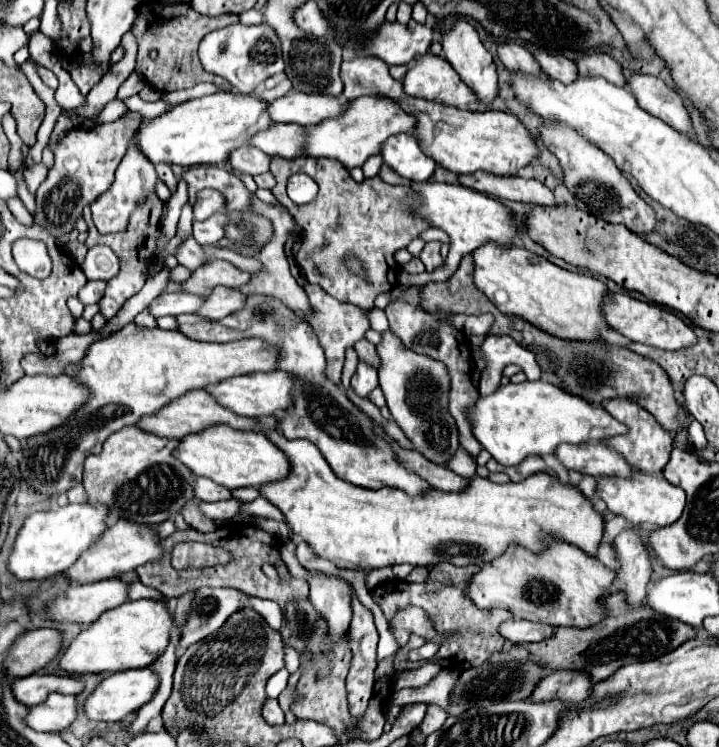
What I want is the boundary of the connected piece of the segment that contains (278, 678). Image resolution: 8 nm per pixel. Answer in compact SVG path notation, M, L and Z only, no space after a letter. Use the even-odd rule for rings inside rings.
M281 669L277 671L266 684L266 694L268 698L277 699L281 691L287 687L287 677L289 677L289 671L287 669Z

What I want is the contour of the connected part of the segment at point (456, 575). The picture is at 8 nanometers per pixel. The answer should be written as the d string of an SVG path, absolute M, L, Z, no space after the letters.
M439 563L431 569L429 581L427 583L407 583L401 579L393 579L383 587L377 587L371 591L373 599L379 603L383 615L387 621L393 619L393 613L407 605L417 605L423 607L431 619L435 619L435 631L437 633L449 633L445 641L441 641L441 647L437 651L437 659L451 659L451 661L469 661L475 667L483 665L493 657L493 653L499 653L503 649L505 639L499 635L497 627L499 623L507 621L511 613L505 609L477 609L463 597L463 589L467 587L467 581L471 579L473 573L477 573L477 565L467 565L467 567L455 567L451 563Z

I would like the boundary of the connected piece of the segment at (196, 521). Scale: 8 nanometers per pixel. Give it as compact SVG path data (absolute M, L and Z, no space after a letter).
M189 499L189 501L181 507L179 515L187 521L190 527L202 533L209 533L217 528L214 521L207 519L207 517L201 513L201 509L199 509L199 505L197 505L195 499Z

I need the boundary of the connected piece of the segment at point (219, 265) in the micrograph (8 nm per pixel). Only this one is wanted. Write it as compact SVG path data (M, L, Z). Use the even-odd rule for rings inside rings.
M209 259L201 267L197 267L191 277L183 283L179 283L179 291L193 293L193 295L205 295L217 285L225 287L239 287L251 279L251 273L239 271L235 265L221 261L221 259Z

